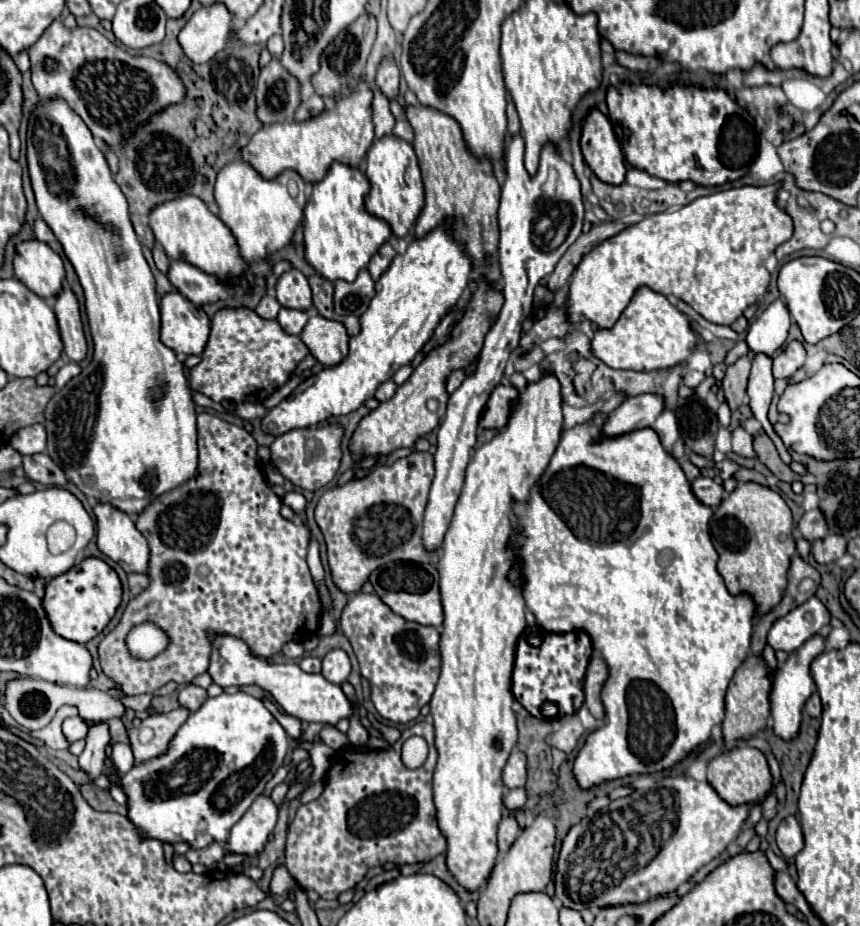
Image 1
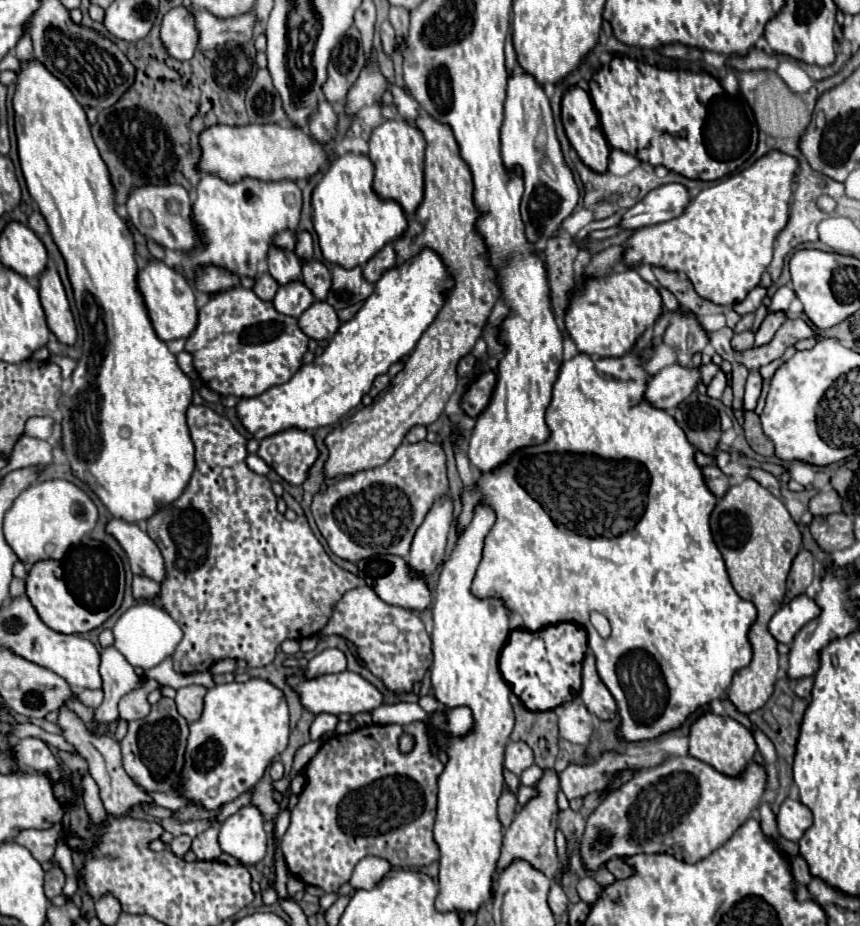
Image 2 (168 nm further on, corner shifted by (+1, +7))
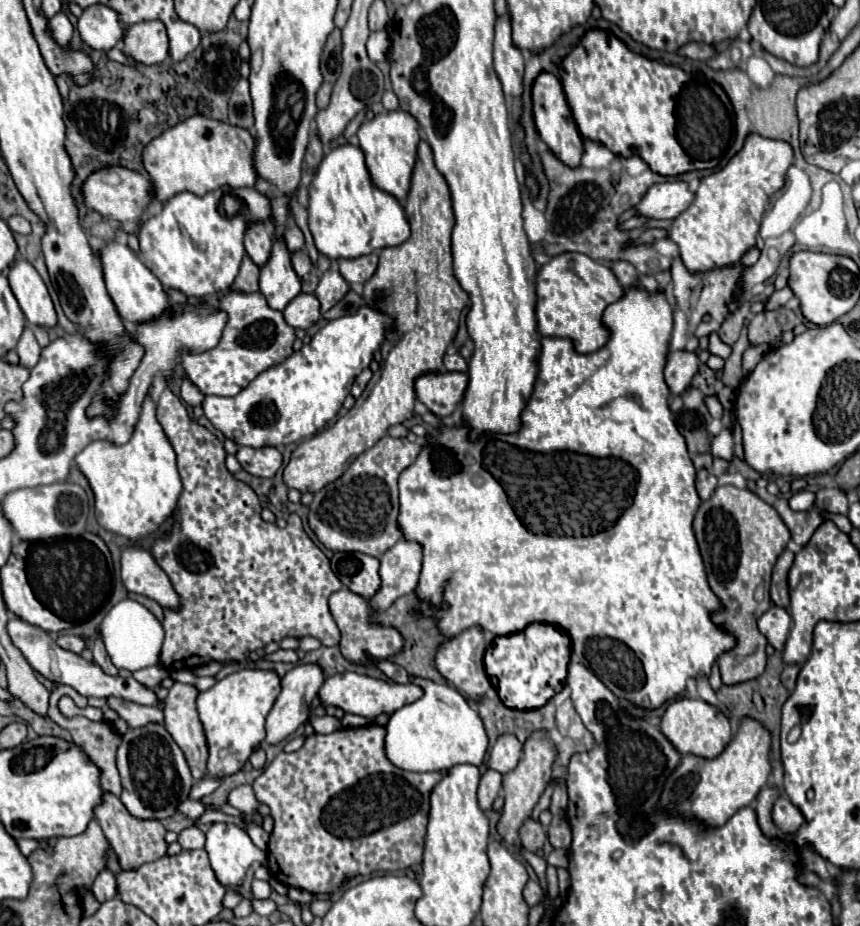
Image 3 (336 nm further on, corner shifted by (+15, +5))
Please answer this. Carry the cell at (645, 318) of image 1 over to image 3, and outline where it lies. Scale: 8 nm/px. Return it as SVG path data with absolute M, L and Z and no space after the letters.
M578 252L558 254L536 274L536 330L540 336L572 338L582 354L594 352L608 340L608 330L600 322L602 312L622 294L624 288L608 266Z

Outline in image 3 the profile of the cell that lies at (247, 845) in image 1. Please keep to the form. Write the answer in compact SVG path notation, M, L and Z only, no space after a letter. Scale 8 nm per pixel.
M224 822L212 824L206 832L206 852L216 880L224 888L242 886L250 864L266 860L266 852L256 848L242 828Z

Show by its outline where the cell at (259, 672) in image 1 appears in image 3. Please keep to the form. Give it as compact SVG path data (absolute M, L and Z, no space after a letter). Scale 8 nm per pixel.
M344 672L344 674L336 674L336 676L328 676L320 688L320 700L324 706L338 706L344 712L350 714L358 714L364 716L368 720L378 718L380 714L392 714L398 708L416 702L422 696L422 688L414 686L414 684L396 684L396 682L386 682L386 680L378 680L372 676L364 676L364 674L356 674L356 672Z

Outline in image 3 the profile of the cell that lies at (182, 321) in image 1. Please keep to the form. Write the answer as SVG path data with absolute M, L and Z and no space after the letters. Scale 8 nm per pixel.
M108 242L96 254L98 254L98 260L102 264L106 290L110 294L114 306L116 306L116 312L120 314L120 318L124 322L138 324L138 322L158 318L170 306L168 294L164 292L160 280L144 266L140 256L134 254L128 246L118 244L118 242Z

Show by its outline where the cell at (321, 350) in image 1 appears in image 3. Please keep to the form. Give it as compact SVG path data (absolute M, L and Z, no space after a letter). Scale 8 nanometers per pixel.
M300 292L286 308L284 308L284 320L292 328L308 330L314 322L320 318L320 302L314 294Z

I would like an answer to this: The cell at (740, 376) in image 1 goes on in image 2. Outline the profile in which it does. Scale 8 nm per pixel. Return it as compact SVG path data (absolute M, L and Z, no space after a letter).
M748 330L748 332L742 332L742 334L734 334L732 338L732 348L736 352L744 352L744 350L750 350L754 346L754 332Z

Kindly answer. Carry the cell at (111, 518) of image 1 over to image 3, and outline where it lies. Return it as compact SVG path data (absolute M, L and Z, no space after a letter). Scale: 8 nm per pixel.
M136 546L124 548L122 582L128 592L152 598L162 608L168 608L168 610L180 608L180 596L172 588L168 574L154 562L152 554L142 548L136 548Z

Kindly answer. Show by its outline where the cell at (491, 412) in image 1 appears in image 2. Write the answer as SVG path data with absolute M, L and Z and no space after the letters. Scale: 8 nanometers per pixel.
M486 370L468 386L466 394L460 400L460 406L468 416L478 418L488 408L488 404L492 400L494 386L496 386L496 380L498 380L496 374L492 370Z

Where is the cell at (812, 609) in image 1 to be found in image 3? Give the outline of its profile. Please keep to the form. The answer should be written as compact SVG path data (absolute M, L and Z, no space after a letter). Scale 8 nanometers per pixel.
M772 606L768 612L764 612L758 618L758 628L760 632L766 636L768 644L772 644L776 650L782 650L790 632L790 624L792 618L788 614L788 610L780 608L780 606Z

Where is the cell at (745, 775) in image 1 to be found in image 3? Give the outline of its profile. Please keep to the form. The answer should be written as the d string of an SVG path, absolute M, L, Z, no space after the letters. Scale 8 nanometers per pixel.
M678 698L674 700L660 722L662 732L682 754L696 754L702 758L716 758L726 744L732 740L732 730L728 718L712 704L696 698Z

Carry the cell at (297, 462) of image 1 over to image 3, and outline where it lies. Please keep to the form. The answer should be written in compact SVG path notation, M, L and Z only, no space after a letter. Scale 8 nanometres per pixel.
M242 446L236 452L240 466L252 476L272 478L282 466L282 454L276 448L248 448Z

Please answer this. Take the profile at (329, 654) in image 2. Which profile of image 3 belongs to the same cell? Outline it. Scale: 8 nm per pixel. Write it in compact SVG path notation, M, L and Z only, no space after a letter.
M300 664L282 678L282 692L266 718L266 742L268 744L278 744L286 740L300 724L308 722L310 712L312 712L312 700L318 694L322 682L324 682L324 672L316 664Z

